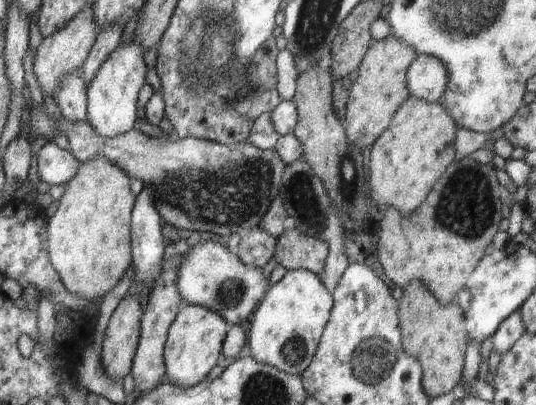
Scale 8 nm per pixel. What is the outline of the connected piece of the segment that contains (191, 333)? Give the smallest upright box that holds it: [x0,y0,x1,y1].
[164,302,229,388]

